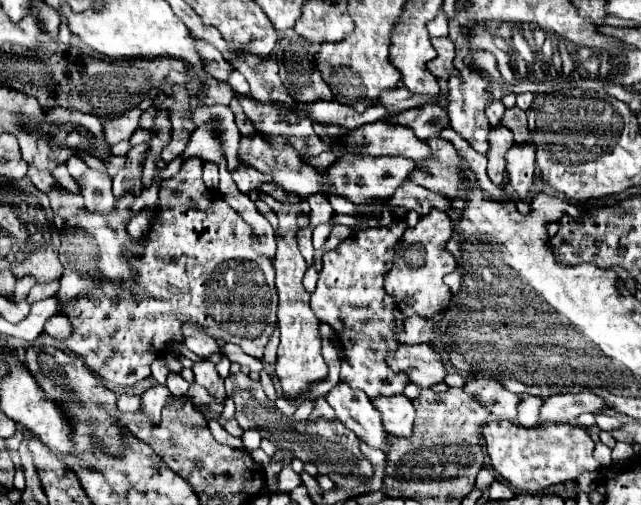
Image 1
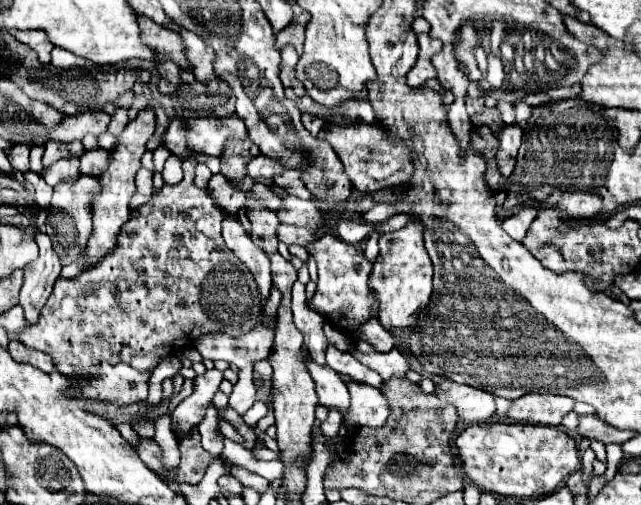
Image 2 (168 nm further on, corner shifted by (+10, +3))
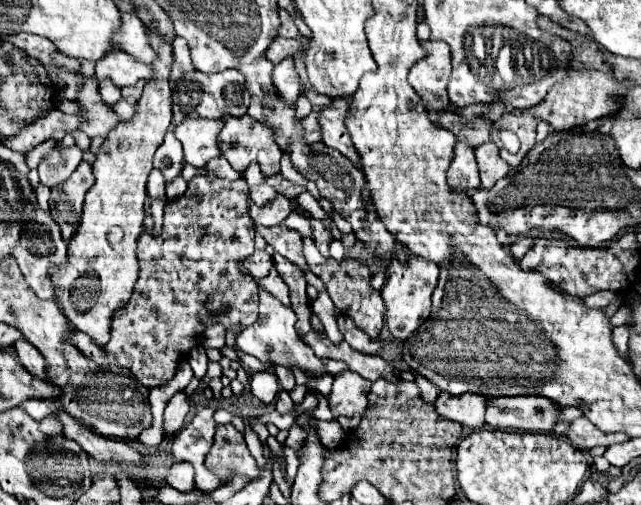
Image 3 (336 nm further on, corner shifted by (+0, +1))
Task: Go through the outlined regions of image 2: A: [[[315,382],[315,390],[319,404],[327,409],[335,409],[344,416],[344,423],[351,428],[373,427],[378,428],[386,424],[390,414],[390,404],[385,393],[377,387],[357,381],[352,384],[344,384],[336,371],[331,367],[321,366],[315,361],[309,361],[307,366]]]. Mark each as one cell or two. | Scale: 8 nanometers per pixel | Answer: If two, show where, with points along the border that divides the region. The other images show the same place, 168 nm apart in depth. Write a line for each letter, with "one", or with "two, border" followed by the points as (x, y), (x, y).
A: two, border (347, 384), (350, 398), (345, 416)

